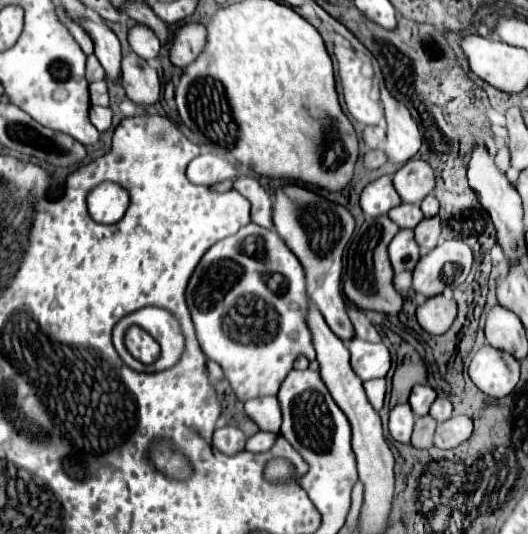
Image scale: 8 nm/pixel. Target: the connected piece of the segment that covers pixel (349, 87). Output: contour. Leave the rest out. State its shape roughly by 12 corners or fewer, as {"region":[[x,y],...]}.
{"region":[[336,46],[348,112],[366,126],[384,112],[352,48]]}

